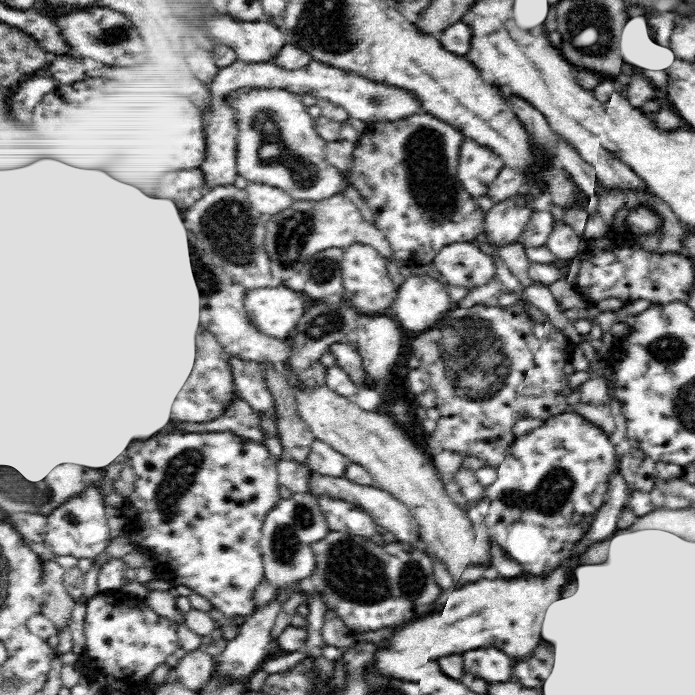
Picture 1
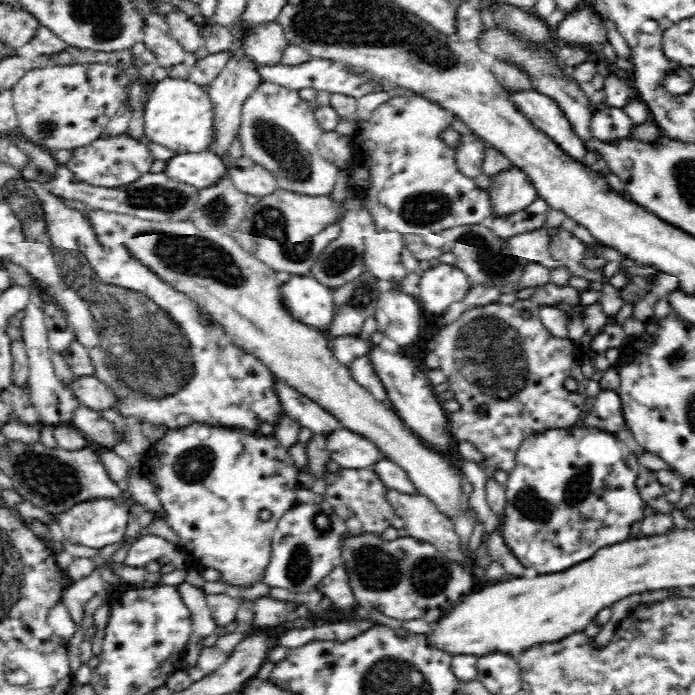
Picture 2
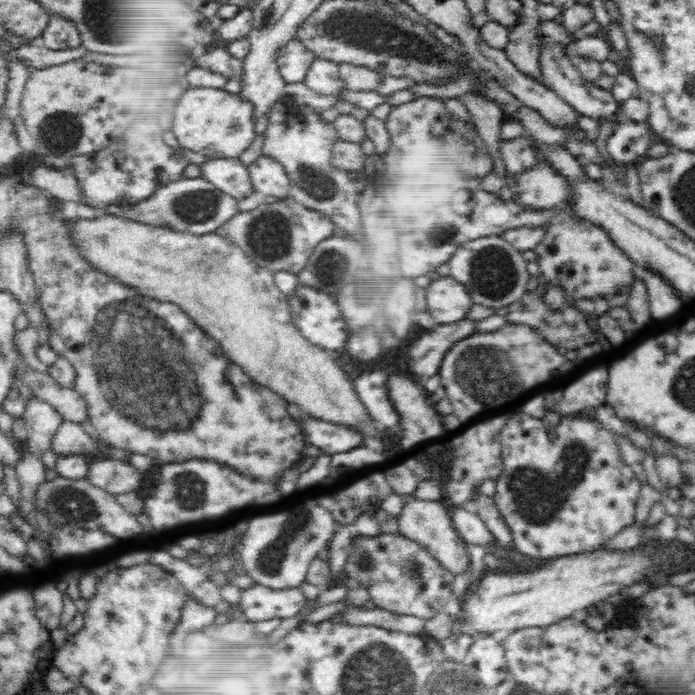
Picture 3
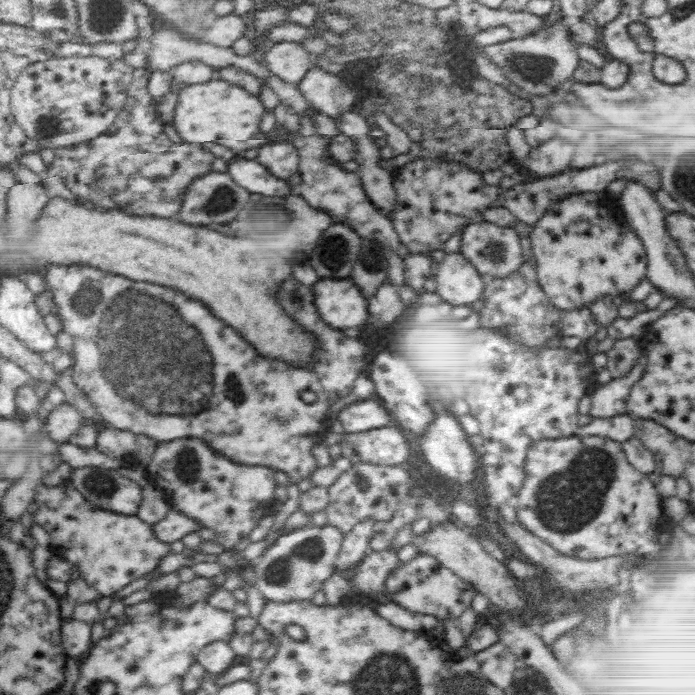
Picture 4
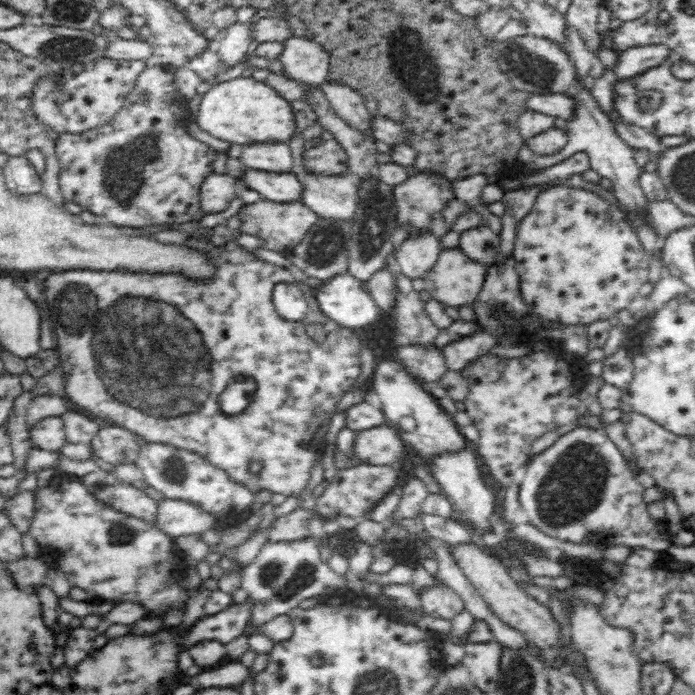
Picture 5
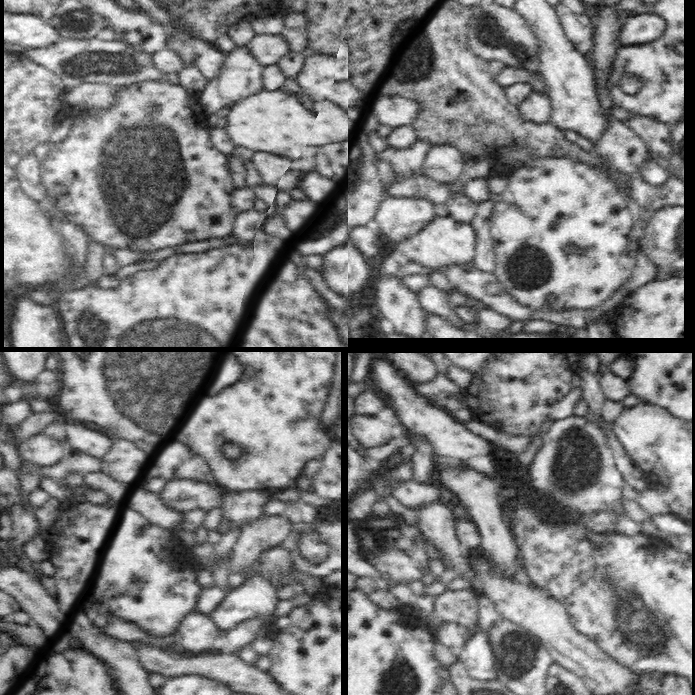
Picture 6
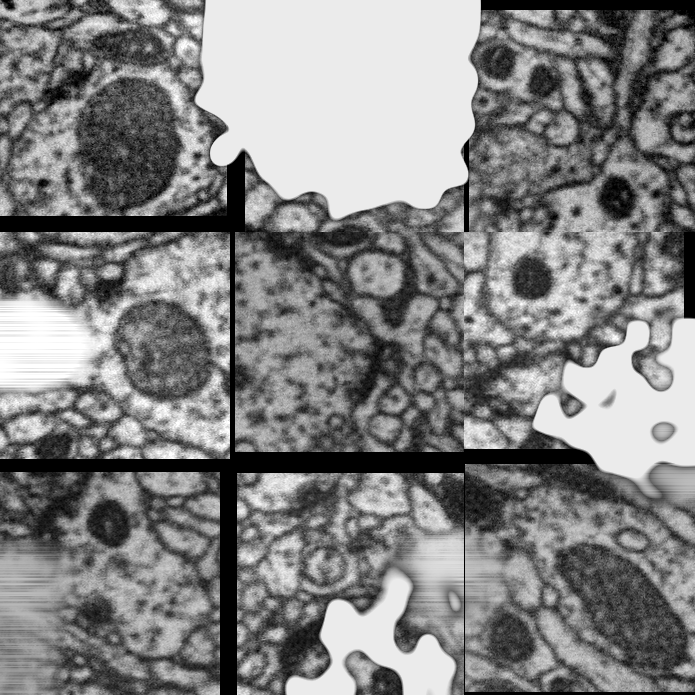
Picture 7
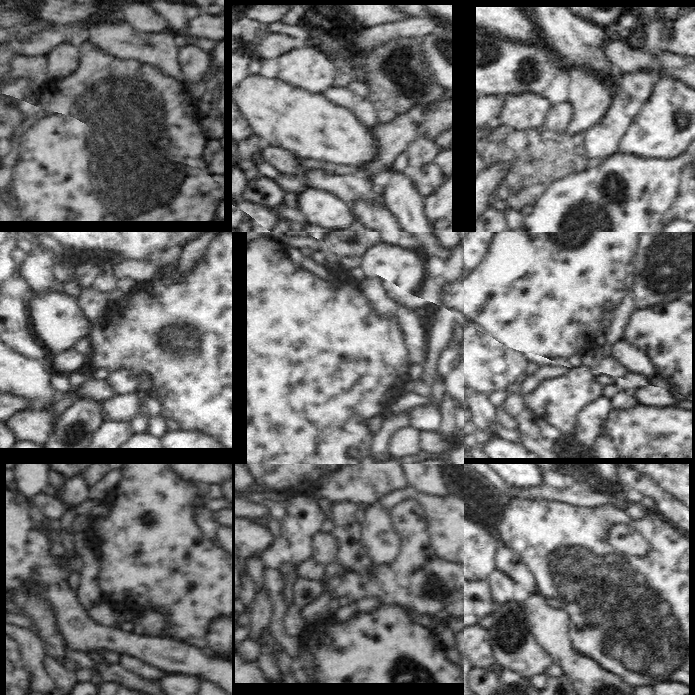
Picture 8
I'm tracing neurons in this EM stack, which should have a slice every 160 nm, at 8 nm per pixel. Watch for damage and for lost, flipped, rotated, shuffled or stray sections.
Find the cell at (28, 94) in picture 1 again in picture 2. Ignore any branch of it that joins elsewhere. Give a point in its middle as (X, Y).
(1, 118)

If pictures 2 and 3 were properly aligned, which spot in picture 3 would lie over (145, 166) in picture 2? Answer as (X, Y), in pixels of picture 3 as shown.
(159, 173)

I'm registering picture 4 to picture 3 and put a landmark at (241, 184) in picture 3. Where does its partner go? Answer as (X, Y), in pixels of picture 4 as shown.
(249, 177)

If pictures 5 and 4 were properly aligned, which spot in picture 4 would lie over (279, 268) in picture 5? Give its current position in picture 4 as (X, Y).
(289, 267)

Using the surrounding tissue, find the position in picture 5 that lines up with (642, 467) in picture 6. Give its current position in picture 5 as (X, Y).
(646, 475)

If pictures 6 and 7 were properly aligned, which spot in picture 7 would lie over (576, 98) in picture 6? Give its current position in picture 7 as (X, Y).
(596, 131)

